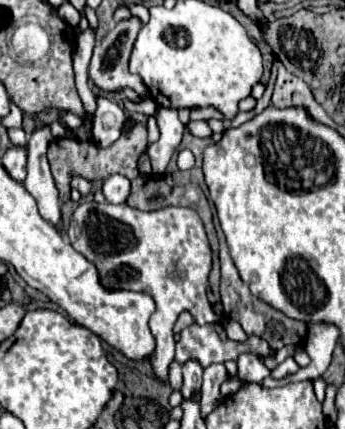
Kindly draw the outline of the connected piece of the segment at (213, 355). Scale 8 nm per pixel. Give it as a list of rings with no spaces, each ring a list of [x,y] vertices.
[[[191,324],[179,334],[177,340],[177,350],[175,350],[175,360],[183,366],[191,358],[199,360],[203,368],[211,364],[223,364],[227,360],[237,360],[239,354],[249,352],[255,356],[273,356],[275,352],[269,348],[265,340],[259,336],[247,336],[245,342],[235,342],[229,340],[225,334],[225,328],[221,324],[205,324],[197,326]]]

